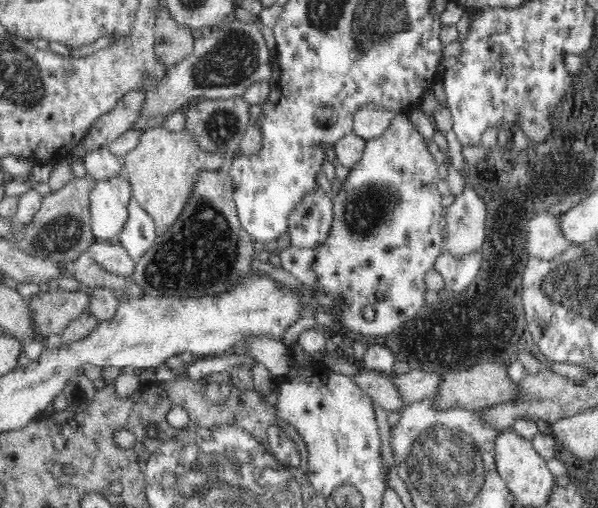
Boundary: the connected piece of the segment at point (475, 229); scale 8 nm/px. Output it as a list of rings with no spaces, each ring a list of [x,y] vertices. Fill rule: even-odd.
[[[463,183],[460,192],[455,194],[454,202],[446,208],[446,214],[443,222],[447,227],[448,237],[445,239],[447,243],[447,251],[458,257],[463,255],[471,255],[477,249],[480,249],[483,241],[485,241],[485,203],[477,192],[471,187]]]

